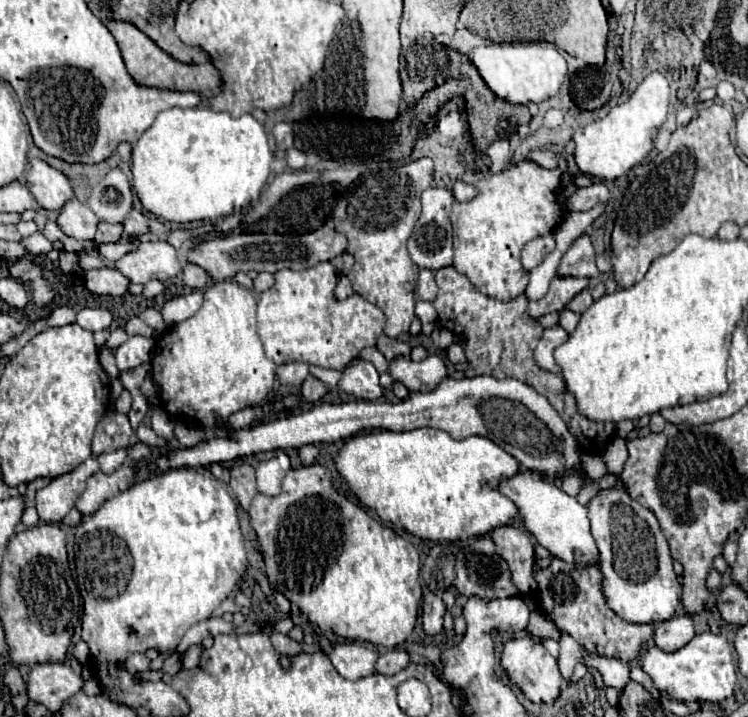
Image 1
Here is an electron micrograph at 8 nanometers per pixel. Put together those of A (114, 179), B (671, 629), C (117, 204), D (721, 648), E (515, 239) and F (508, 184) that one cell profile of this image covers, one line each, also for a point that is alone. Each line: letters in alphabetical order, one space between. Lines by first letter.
A C
B
D
E F

